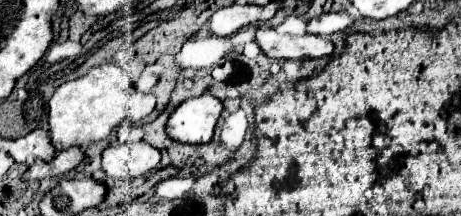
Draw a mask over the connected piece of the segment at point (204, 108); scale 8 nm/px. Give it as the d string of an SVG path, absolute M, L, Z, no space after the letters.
M202 94L184 100L168 118L166 132L176 142L206 144L212 142L216 122L220 120L224 106L218 98Z

